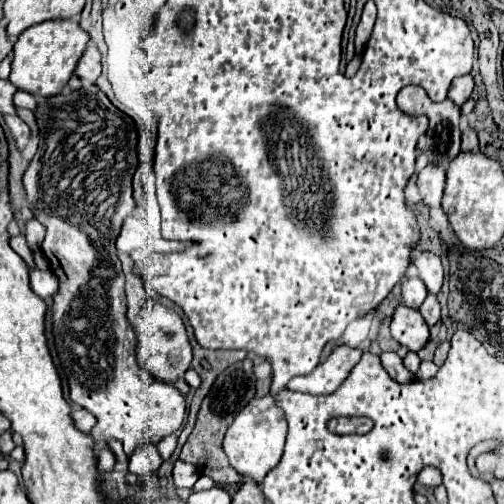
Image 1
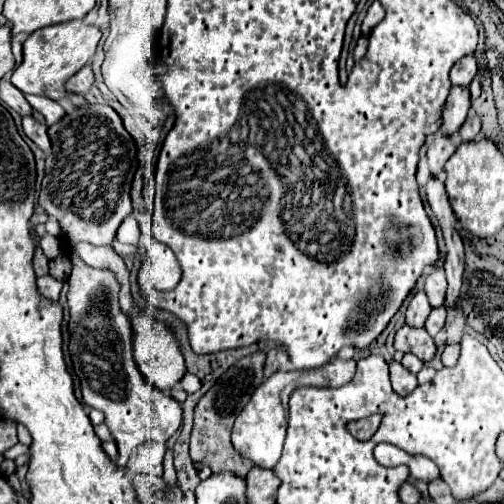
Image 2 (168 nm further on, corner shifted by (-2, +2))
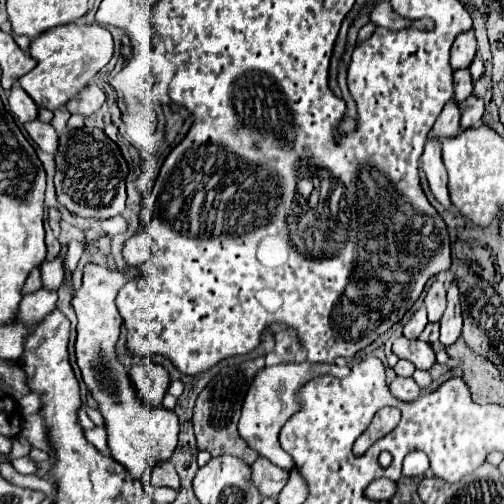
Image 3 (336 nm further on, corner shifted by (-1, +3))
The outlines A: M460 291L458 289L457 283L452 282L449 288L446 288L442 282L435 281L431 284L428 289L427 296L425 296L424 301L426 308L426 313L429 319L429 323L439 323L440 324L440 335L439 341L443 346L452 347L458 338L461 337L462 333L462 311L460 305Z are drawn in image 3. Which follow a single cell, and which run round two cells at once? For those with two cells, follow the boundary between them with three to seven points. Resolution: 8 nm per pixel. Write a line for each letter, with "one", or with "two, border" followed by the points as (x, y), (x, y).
A: two, border (447, 288), (446, 306), (439, 322)

